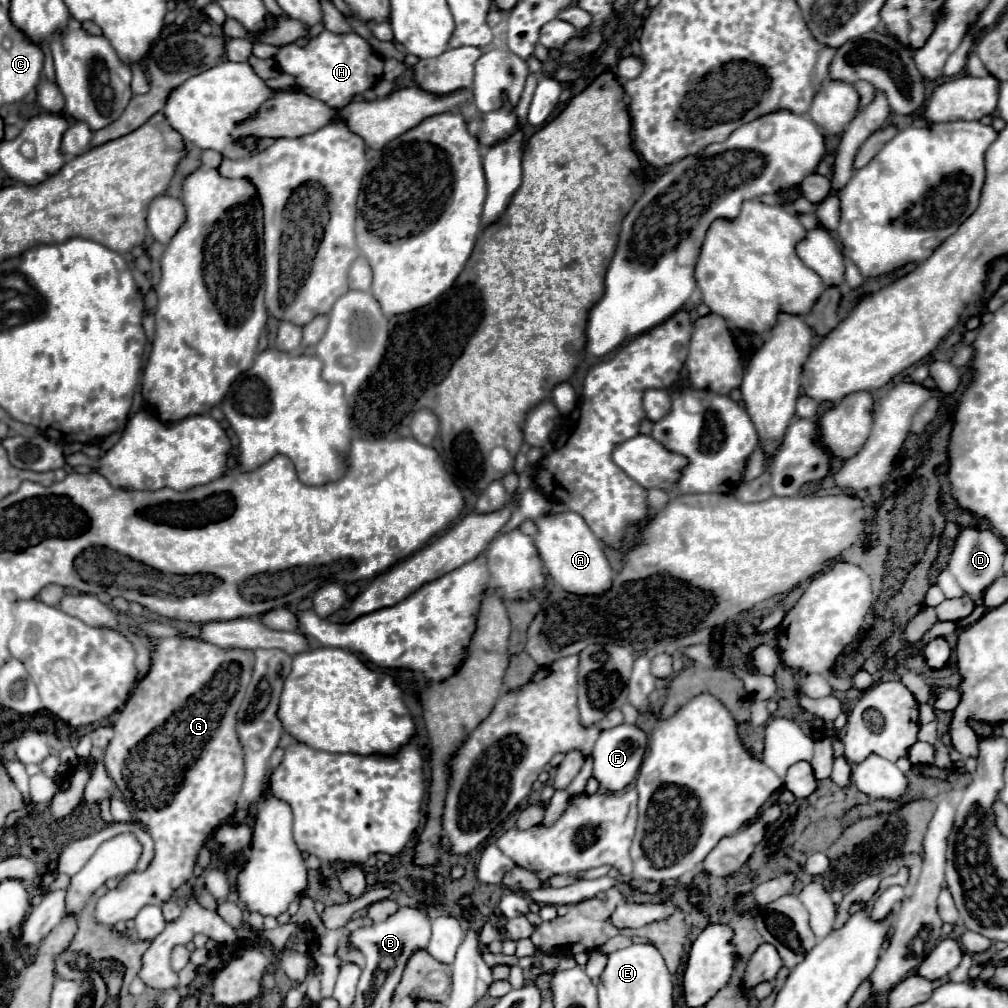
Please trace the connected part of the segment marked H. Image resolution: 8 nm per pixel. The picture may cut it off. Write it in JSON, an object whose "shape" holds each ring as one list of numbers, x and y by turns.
{"shape":[[323,30,317,38,313,38,305,48,299,46,281,46,275,54,277,68,295,76,295,88,331,104,335,108,351,102,353,96,363,94,367,88,383,76,383,58,359,36,359,34,331,34]]}

